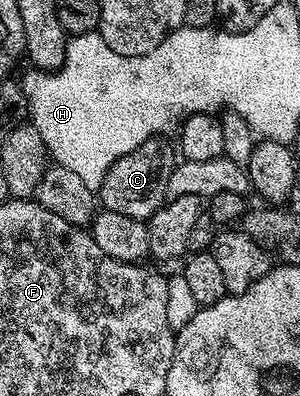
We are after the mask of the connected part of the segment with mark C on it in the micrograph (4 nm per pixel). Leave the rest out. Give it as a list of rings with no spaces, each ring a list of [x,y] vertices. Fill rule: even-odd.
[[[167,138],[147,139],[137,151],[126,153],[106,173],[98,188],[99,206],[114,213],[126,214],[127,217],[148,221],[157,210],[166,203],[166,181],[178,162],[177,152],[167,143]]]

